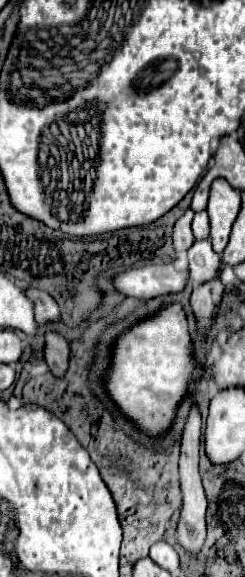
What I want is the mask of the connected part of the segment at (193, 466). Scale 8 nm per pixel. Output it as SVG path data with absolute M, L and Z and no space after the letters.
M197 404L191 406L183 440L181 440L181 460L179 460L179 474L181 474L181 492L183 492L183 510L181 510L181 520L179 520L179 542L187 552L199 552L201 542L205 540L205 510L207 510L207 498L201 486L201 476L199 476L199 444L201 444L201 412Z

